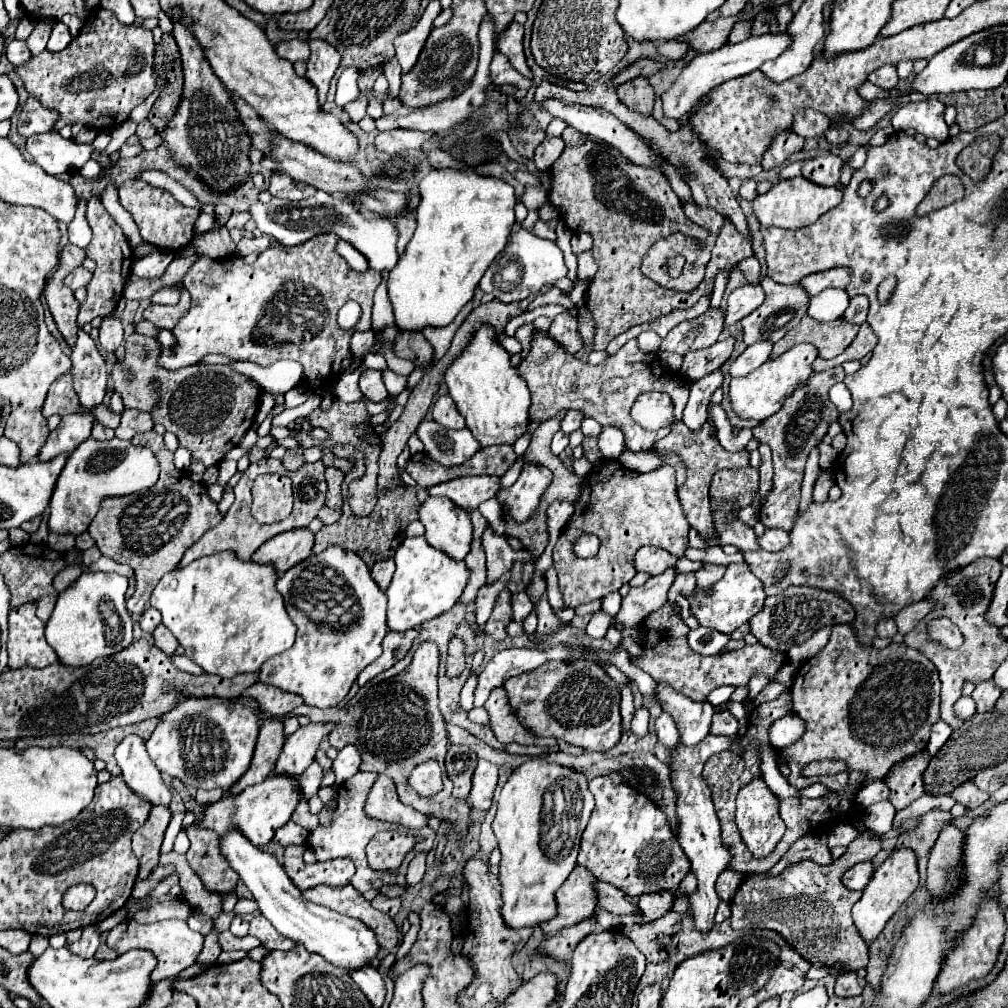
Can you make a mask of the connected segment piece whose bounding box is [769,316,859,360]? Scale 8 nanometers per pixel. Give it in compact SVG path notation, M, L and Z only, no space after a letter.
M805 316L793 330L789 330L777 344L773 344L769 360L777 358L779 354L787 352L791 346L799 342L809 342L817 346L819 358L835 358L853 342L857 332L859 332L859 326L847 322L845 318L825 324Z

